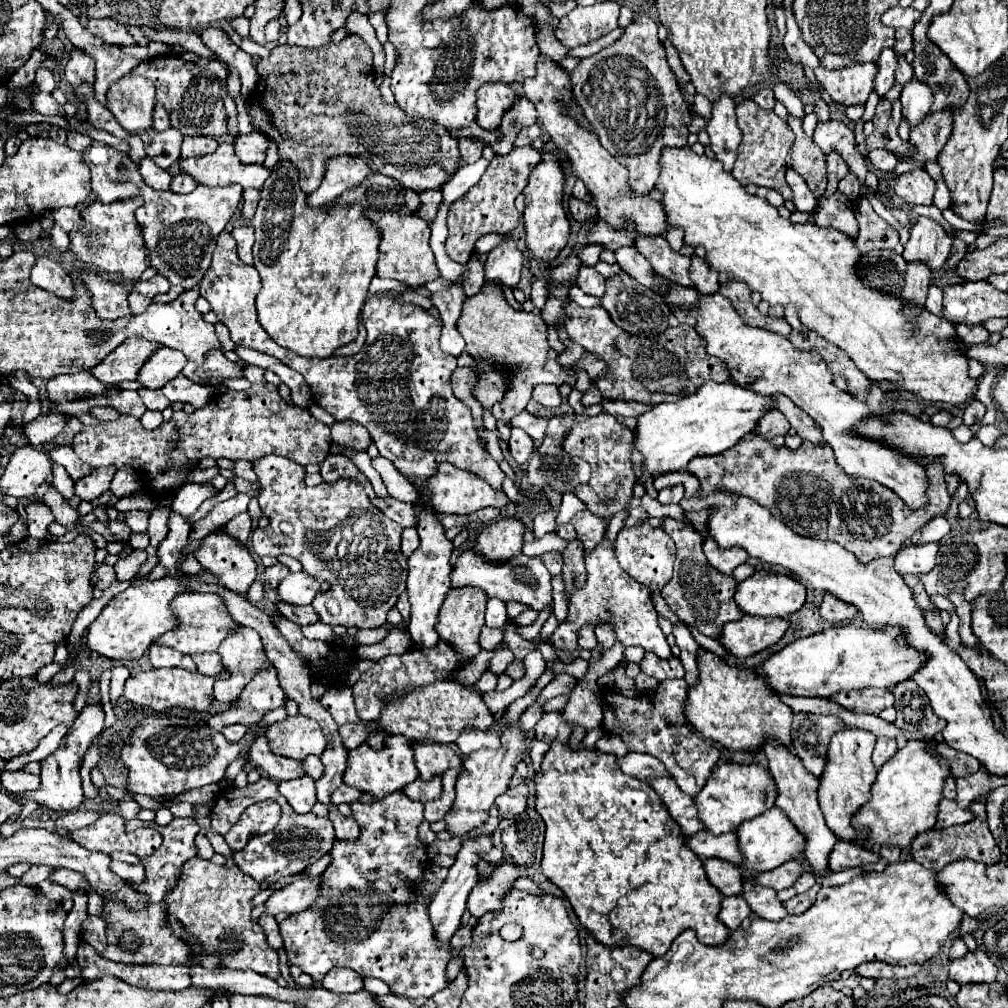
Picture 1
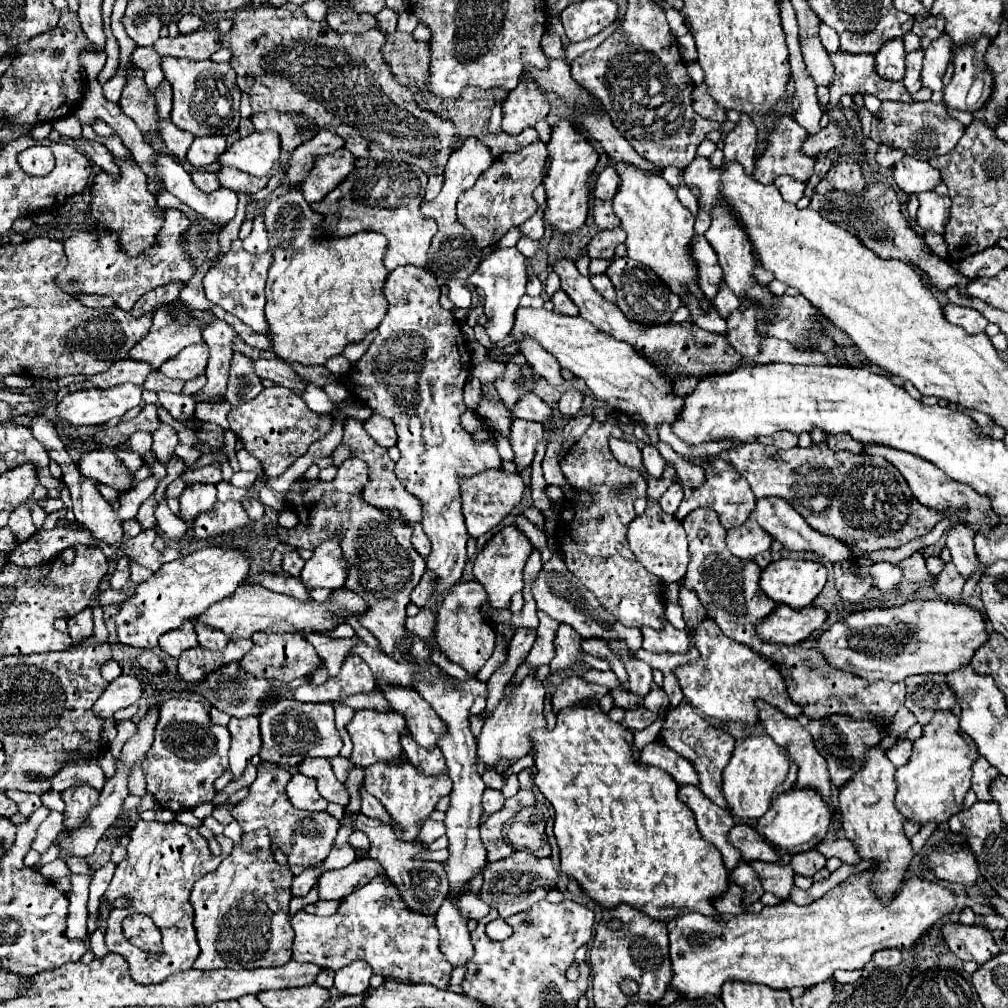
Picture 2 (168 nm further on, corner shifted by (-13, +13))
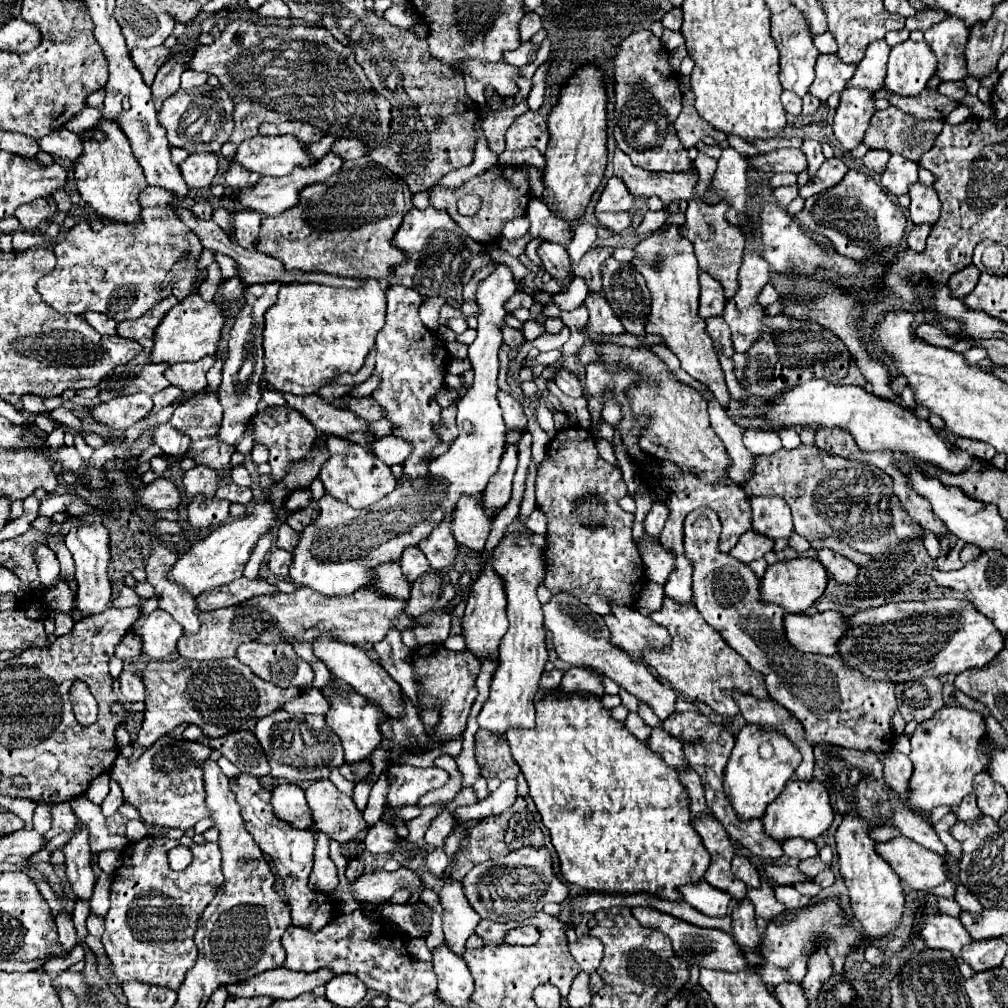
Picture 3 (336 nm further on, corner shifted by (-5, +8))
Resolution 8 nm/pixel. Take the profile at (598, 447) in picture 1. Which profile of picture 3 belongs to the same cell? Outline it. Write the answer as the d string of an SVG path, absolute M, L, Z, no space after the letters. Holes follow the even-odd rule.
M568 428L552 438L536 478L536 504L548 518L544 586L552 594L574 594L600 615L608 614L610 600L618 604L636 602L646 582L644 566L632 540L634 514L618 506L618 500L626 494L620 468L600 458L590 430Z

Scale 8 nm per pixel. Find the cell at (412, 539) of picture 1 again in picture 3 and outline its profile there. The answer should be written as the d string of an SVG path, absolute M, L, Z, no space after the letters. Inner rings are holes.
M406 548L400 568L402 568L404 578L412 584L416 578L420 578L422 574L426 574L430 570L430 564L428 564L426 556L420 552L420 548Z

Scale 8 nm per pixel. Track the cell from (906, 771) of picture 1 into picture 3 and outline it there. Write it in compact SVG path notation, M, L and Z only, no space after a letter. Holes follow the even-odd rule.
M946 706L938 710L930 720L920 722L912 734L910 760L914 764L914 774L910 780L910 804L930 812L940 804L960 804L964 796L972 794L972 778L978 772L984 772L990 762L990 754L978 750L984 736L984 716L962 706Z

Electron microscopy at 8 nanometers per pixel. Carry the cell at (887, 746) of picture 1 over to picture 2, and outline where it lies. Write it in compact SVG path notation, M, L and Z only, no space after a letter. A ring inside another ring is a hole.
M898 739L896 745L886 751L888 759L890 759L896 767L902 767L904 763L908 763L910 753L912 753L912 741L910 741L910 739Z

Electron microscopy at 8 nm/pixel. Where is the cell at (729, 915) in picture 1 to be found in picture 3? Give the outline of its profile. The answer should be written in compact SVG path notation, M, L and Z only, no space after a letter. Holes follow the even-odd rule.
M706 880L696 884L684 884L678 888L682 900L706 916L726 916L728 914L728 896L718 888L712 888Z

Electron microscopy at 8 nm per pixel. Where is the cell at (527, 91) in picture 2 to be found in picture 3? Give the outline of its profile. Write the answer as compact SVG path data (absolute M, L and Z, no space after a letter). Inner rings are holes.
M528 110L522 114L506 132L506 150L524 150L524 148L536 148L540 154L546 152L550 140L550 132L546 126L546 120L540 116L540 112Z

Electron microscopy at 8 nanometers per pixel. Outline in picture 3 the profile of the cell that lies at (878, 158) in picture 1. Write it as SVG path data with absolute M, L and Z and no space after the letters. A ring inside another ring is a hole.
M868 150L866 156L862 158L862 162L864 162L864 166L866 166L868 170L872 170L872 172L876 172L876 174L882 174L884 168L886 168L888 158L890 158L890 154L884 152L884 150Z

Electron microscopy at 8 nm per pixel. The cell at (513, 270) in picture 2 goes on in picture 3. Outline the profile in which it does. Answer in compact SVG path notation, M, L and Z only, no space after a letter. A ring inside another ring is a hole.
M498 264L494 272L480 282L478 298L478 338L468 348L468 358L474 368L474 384L458 404L458 438L450 450L430 462L428 476L420 480L408 480L404 472L394 472L396 478L404 478L400 488L384 496L380 502L368 508L352 508L326 494L318 500L320 516L300 532L298 544L292 552L294 562L290 578L308 586L324 596L346 596L356 588L364 588L376 580L372 572L384 562L400 562L402 552L408 546L418 546L430 536L430 532L456 508L460 496L478 496L484 492L490 476L496 472L504 454L506 424L496 400L498 392L498 350L502 336L498 326L504 322L504 304L514 296L516 284L506 264ZM322 546L330 546L324 550Z

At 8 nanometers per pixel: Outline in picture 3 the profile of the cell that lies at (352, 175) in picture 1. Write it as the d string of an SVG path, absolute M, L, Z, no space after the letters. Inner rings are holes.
M334 152L326 154L318 164L316 168L294 168L292 174L288 176L282 176L282 178L270 178L270 176L264 176L260 178L254 186L250 188L242 188L242 190L236 190L234 192L234 200L238 200L242 204L242 208L248 208L248 210L256 210L256 212L262 212L266 216L276 216L276 214L282 214L286 212L288 208L296 206L296 198L300 194L300 190L310 184L310 182L316 182L316 180L328 180L328 176L332 176L336 170L340 170L342 166L342 158Z

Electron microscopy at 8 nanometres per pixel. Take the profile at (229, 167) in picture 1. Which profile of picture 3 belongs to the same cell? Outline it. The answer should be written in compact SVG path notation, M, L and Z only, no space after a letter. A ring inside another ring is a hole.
M254 136L240 144L234 162L240 162L250 172L260 176L286 176L296 166L310 168L318 160L310 156L308 144L300 142L296 136Z

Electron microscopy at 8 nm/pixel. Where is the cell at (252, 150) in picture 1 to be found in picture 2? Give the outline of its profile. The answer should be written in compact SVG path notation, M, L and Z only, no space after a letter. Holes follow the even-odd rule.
M268 111L268 113L252 113L250 119L258 131L276 131L280 135L282 151L292 151L300 143L312 139L312 133L308 131L310 121L304 119L302 115ZM300 129L304 129L304 133L300 133Z

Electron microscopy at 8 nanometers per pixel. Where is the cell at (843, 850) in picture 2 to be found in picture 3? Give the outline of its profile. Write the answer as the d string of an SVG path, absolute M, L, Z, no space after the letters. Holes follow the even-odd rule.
M782 840L782 850L786 856L790 858L798 858L798 860L806 860L810 856L818 856L818 846L810 840Z

